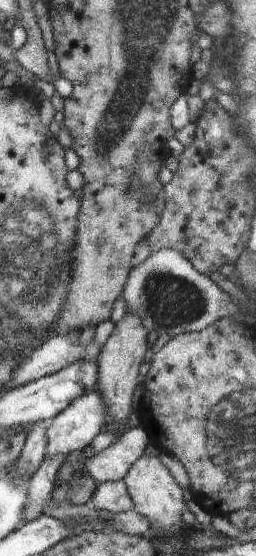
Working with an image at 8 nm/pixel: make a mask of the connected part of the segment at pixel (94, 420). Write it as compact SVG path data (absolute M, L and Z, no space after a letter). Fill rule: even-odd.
M97 390L86 391L49 422L46 457L58 454L67 456L72 451L82 452L106 428L109 420L103 396Z

